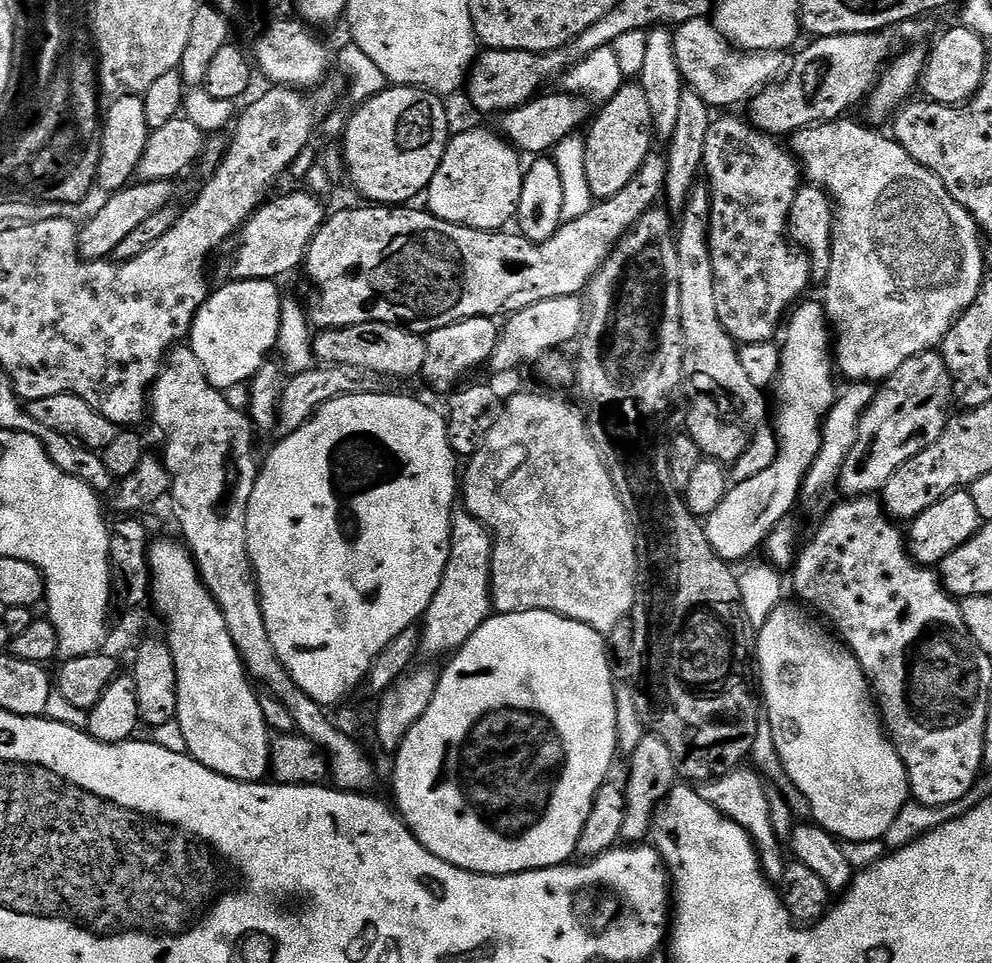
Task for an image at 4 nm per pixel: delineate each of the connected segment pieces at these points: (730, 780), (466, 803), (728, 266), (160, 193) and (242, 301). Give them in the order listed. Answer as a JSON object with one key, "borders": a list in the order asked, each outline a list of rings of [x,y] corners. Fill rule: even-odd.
{"borders":[[[[739,768],[729,772],[723,778],[703,783],[697,792],[704,801],[710,802],[723,816],[730,817],[738,822],[752,836],[756,843],[757,852],[760,855],[760,866],[769,883],[778,884],[787,868],[787,861],[782,854],[782,843],[775,835],[772,826],[769,791],[765,788],[765,779],[755,770]],[[782,849],[782,850],[781,850]]],[[[546,610],[493,614],[489,616],[487,622],[454,653],[447,663],[448,662],[449,664],[445,666],[444,672],[442,668],[442,671],[439,673],[436,682],[436,693],[430,702],[430,706],[426,710],[426,714],[422,714],[422,718],[418,723],[408,731],[399,751],[394,754],[396,765],[392,768],[392,792],[396,795],[396,804],[394,803],[395,811],[398,813],[400,819],[407,824],[412,835],[418,838],[418,842],[422,842],[422,846],[426,846],[426,850],[430,850],[430,854],[434,854],[438,858],[450,862],[455,868],[461,868],[467,872],[477,872],[483,876],[512,876],[516,872],[533,872],[539,868],[556,868],[559,864],[569,863],[569,861],[576,856],[576,847],[578,846],[578,838],[582,834],[582,826],[586,826],[586,818],[590,818],[594,794],[598,794],[598,790],[609,779],[608,771],[612,768],[612,759],[618,756],[616,746],[617,685],[615,683],[612,684],[612,668],[614,669],[614,664],[610,659],[610,649],[605,637],[601,635],[601,633],[595,632],[588,624],[583,624],[577,620],[571,620],[570,618],[559,616]]],[[[736,114],[717,115],[710,130],[706,130],[706,154],[702,165],[712,197],[708,245],[714,262],[714,299],[718,305],[718,320],[737,345],[771,344],[777,339],[776,331],[779,328],[781,331],[790,309],[805,295],[803,292],[808,284],[813,283],[810,258],[803,248],[792,243],[788,233],[790,210],[802,187],[802,169],[799,160],[785,145],[784,148],[780,145],[783,143],[777,137],[758,130],[747,119],[740,117],[739,120],[732,115]]],[[[152,180],[145,182],[133,182],[127,188],[121,188],[105,202],[104,208],[100,208],[89,218],[82,231],[79,233],[80,256],[83,260],[108,260],[121,245],[123,240],[146,218],[158,214],[158,210],[169,207],[176,196],[177,185],[170,180]]],[[[254,279],[254,280],[232,280],[231,283],[222,287],[220,290],[216,289],[209,295],[206,303],[199,308],[198,314],[195,316],[195,320],[192,323],[191,334],[188,339],[188,346],[198,358],[199,362],[202,363],[202,368],[206,372],[207,380],[218,390],[223,392],[230,391],[230,388],[234,388],[242,383],[244,385],[249,383],[253,377],[256,376],[258,370],[261,369],[264,363],[271,357],[270,352],[274,352],[277,347],[277,338],[281,328],[281,302],[283,300],[282,293],[279,292],[278,284],[273,280]]]]}

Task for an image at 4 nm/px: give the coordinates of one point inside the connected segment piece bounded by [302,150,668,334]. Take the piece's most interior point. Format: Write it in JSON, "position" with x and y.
{"position":[395,265]}

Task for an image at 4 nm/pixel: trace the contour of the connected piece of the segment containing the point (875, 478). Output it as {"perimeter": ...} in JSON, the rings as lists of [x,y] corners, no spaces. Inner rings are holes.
{"perimeter":[[[939,351],[923,352],[906,361],[893,376],[883,381],[882,387],[877,391],[875,399],[872,400],[872,405],[864,411],[864,416],[860,420],[856,445],[844,459],[844,465],[840,467],[839,491],[844,491],[845,497],[859,498],[872,496],[883,490],[886,482],[890,482],[894,470],[898,470],[898,466],[910,462],[910,458],[914,458],[914,454],[922,454],[922,450],[926,450],[926,446],[938,442],[938,438],[948,426],[950,413],[953,411],[953,409],[951,410],[952,404],[954,408],[952,375]]]}

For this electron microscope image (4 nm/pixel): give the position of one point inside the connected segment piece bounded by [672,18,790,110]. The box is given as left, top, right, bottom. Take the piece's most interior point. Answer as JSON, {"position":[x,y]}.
{"position":[723,75]}

